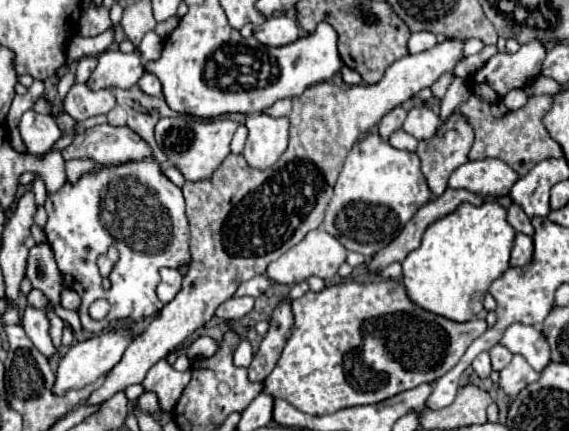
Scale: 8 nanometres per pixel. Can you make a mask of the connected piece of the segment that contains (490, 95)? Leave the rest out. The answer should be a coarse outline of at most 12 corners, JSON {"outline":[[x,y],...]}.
{"outline":[[542,40],[514,54],[492,56],[476,74],[474,90],[488,102],[524,88],[540,74]]}

